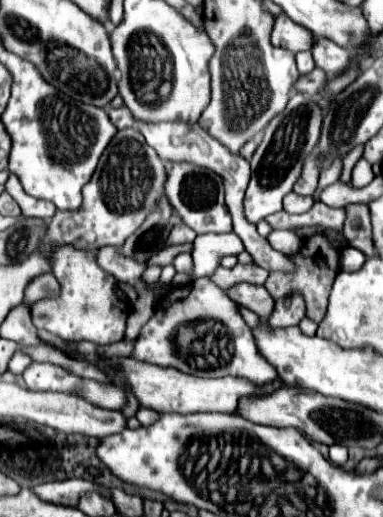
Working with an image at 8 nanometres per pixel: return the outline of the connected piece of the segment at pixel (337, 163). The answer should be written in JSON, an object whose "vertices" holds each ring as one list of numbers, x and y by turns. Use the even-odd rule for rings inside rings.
{"vertices":[[336,158,328,168,324,168,324,170,320,172,320,180,318,180,318,188,316,188,316,192,314,192,314,200,320,200,322,188,326,188,326,186,330,186,330,184,334,184,334,182,338,180,340,170,342,170,342,158]]}

